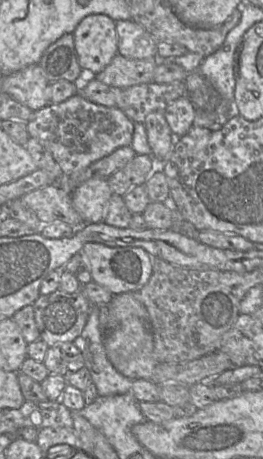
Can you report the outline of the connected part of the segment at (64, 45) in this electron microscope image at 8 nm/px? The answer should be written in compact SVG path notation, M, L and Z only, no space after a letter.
M73 33L64 34L51 44L38 63L46 72L50 82L66 80L75 82L82 68L74 45Z

